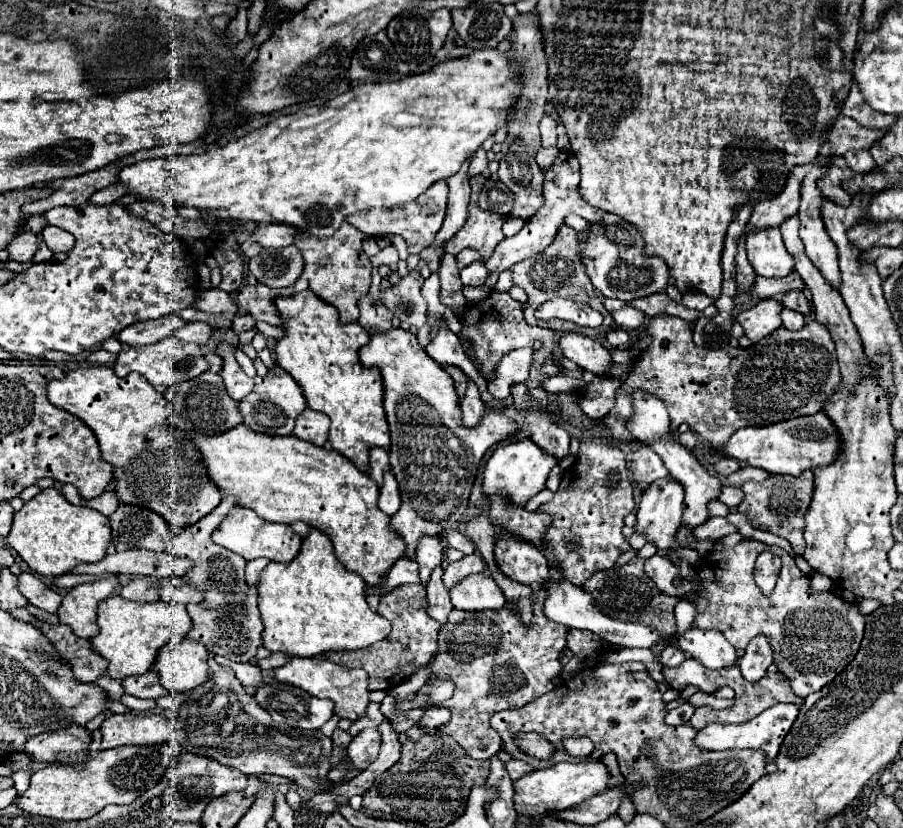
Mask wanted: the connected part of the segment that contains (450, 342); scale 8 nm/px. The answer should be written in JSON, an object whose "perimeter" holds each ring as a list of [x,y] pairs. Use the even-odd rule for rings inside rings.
{"perimeter":[[[437,318],[435,322],[437,326],[437,336],[431,340],[431,344],[425,348],[427,354],[439,362],[439,364],[453,364],[459,366],[469,378],[473,378],[477,382],[477,388],[481,392],[481,400],[485,404],[489,404],[493,400],[493,396],[487,392],[487,380],[479,376],[477,368],[473,366],[473,362],[469,360],[467,352],[461,346],[461,340],[447,328],[447,324],[443,322],[443,318]]]}

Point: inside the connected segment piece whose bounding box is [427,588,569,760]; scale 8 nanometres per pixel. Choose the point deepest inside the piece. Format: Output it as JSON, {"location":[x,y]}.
{"location":[496,662]}

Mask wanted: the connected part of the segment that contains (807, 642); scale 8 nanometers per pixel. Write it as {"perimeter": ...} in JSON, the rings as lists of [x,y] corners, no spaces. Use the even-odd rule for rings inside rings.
{"perimeter":[[[739,542],[735,548],[723,548],[717,546],[711,552],[707,552],[705,556],[699,558],[697,562],[697,584],[693,580],[683,580],[683,584],[679,588],[673,586],[673,580],[679,574],[679,568],[663,558],[663,556],[651,556],[645,560],[645,574],[655,582],[657,590],[675,598],[689,598],[689,596],[697,596],[697,614],[693,620],[693,628],[715,628],[719,632],[723,632],[723,636],[733,644],[735,648],[746,648],[750,640],[763,634],[767,636],[771,648],[773,648],[773,662],[777,664],[779,672],[789,678],[791,682],[791,690],[795,692],[795,696],[805,698],[811,692],[821,690],[825,684],[829,684],[857,654],[859,644],[863,640],[863,632],[865,632],[865,616],[859,614],[857,604],[845,602],[843,598],[839,598],[833,592],[811,592],[809,590],[809,576],[805,576],[795,560],[779,546],[767,546],[763,542]],[[763,550],[771,550],[775,554],[779,554],[779,558],[783,560],[783,568],[779,574],[779,580],[775,584],[775,590],[769,596],[763,596],[759,592],[759,588],[753,580],[753,566],[749,566],[749,562],[757,560],[757,554],[761,554]]]}

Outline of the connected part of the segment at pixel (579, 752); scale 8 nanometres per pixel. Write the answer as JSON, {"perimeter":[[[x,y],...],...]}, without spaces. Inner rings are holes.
{"perimeter":[[[565,738],[563,746],[565,746],[565,752],[569,752],[571,756],[579,756],[579,758],[589,756],[589,752],[593,750],[593,742],[589,742],[587,738]]]}

